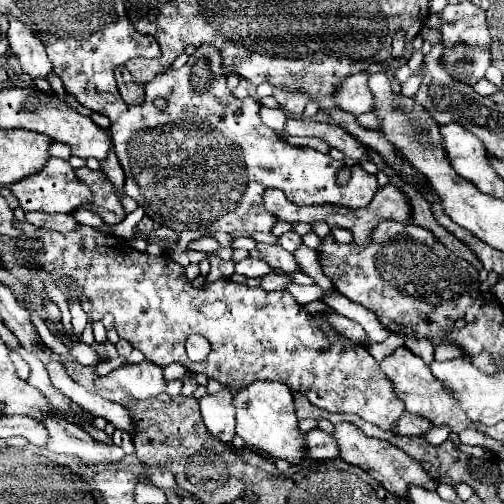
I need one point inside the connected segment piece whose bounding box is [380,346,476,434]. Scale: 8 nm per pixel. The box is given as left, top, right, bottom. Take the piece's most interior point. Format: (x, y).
(413, 382)

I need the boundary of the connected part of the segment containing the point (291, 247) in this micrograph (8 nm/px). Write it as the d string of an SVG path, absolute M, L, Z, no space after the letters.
M286 232L278 240L280 240L280 246L286 248L288 252L292 252L292 254L302 246L302 236L296 234L296 232Z

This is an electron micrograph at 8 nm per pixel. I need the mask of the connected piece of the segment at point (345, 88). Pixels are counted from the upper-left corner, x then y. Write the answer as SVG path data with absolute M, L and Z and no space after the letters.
M360 72L356 76L350 76L334 94L336 104L344 112L352 112L354 116L360 116L364 112L374 110L374 96L368 88L370 72Z

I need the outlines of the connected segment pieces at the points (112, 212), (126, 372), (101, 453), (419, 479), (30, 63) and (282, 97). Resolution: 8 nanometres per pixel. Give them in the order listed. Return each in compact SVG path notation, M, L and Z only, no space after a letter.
M84 166L84 168L76 170L76 176L86 186L90 186L90 190L92 190L92 204L86 204L82 208L88 208L94 214L102 216L106 224L118 224L118 222L122 222L126 214L122 202L114 194L112 182L106 178L106 174L102 170L94 172L94 170L90 170L90 168Z
M144 360L140 364L122 366L104 378L96 378L96 386L102 390L126 390L134 398L152 398L164 392L162 368Z
M50 416L50 418L44 418L42 422L50 436L46 448L52 452L78 456L86 464L120 462L124 458L122 448L96 442L90 434L86 434L78 424L70 420L62 420L60 416Z
M336 424L332 436L336 438L336 442L340 446L340 458L342 460L366 470L376 482L380 482L394 496L400 496L406 500L406 488L410 488L410 484L418 484L420 488L430 488L430 490L438 488L438 482L428 476L428 472L420 466L420 462L416 462L404 450L400 450L400 448L396 448L384 440L368 438L354 424Z
M12 18L8 28L8 40L24 72L28 72L34 78L46 78L52 72L52 64L46 56L42 40L38 40L34 32L26 28L26 24L20 24L20 20Z
M274 88L272 96L280 104L280 108L284 108L288 114L292 114L296 118L304 112L304 106L308 102L306 94L302 94L302 92L286 92L282 88Z

